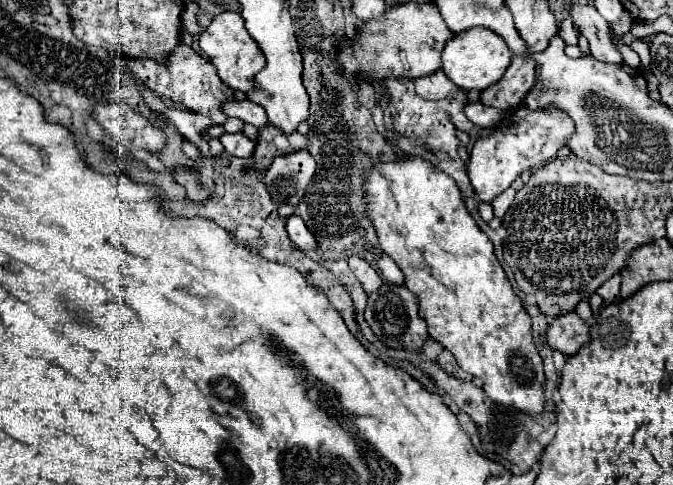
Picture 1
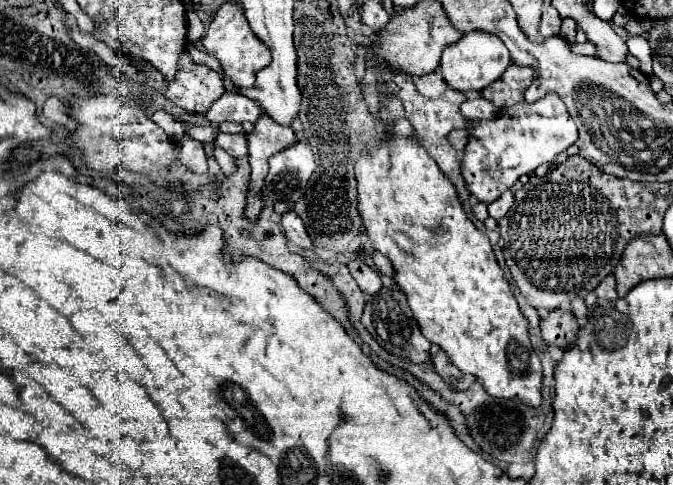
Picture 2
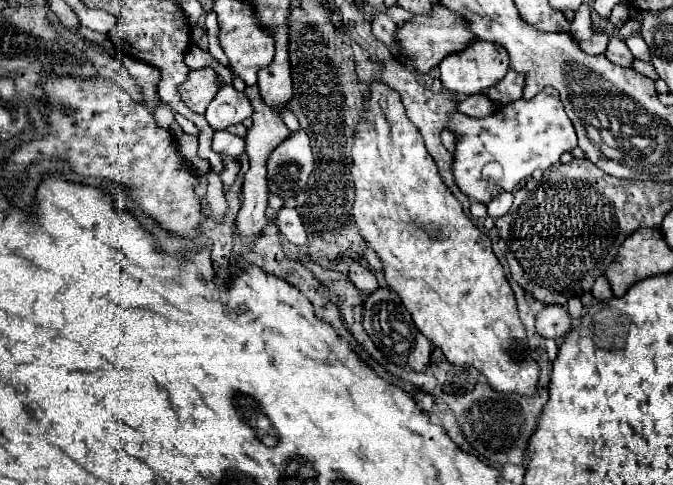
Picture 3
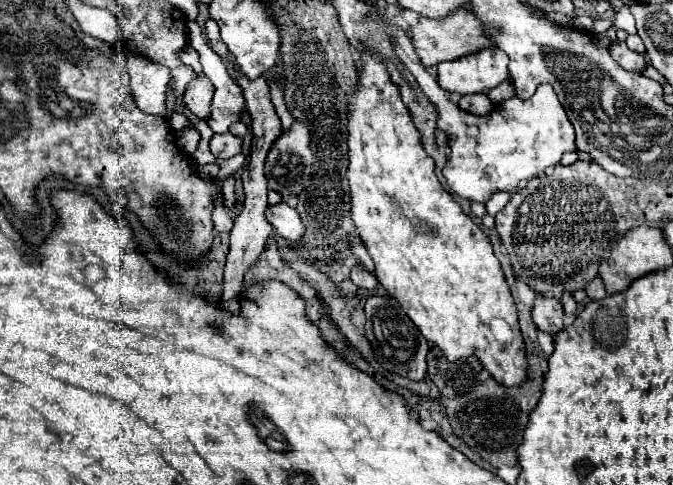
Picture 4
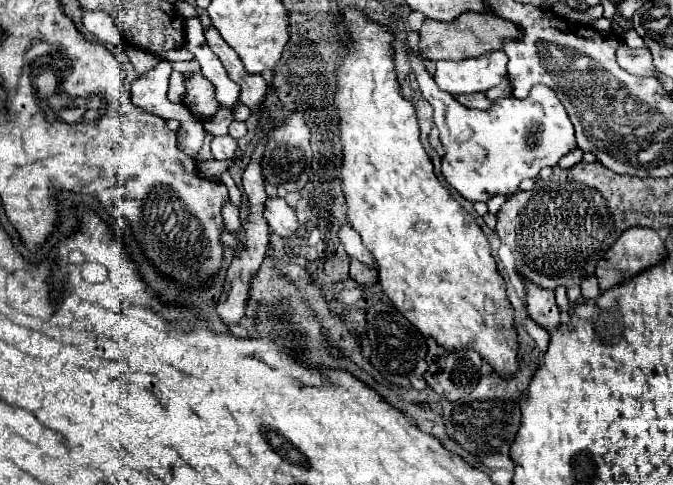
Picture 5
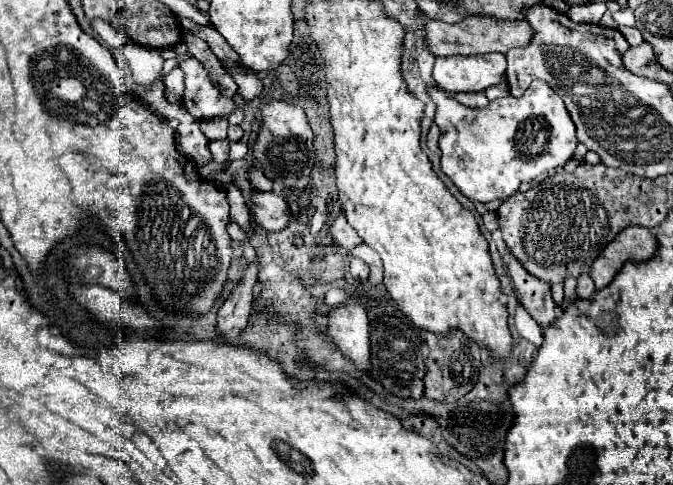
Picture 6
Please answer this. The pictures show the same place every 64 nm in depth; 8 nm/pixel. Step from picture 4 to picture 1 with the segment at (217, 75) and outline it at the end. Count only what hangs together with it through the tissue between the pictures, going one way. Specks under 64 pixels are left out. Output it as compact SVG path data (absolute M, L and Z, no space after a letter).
M230 100L226 104L222 104L222 110L232 116L232 118L240 118L244 120L246 124L252 124L256 128L262 128L268 124L268 118L266 118L266 112L262 110L262 106L250 102L250 100L244 100L244 102L236 102L236 100Z

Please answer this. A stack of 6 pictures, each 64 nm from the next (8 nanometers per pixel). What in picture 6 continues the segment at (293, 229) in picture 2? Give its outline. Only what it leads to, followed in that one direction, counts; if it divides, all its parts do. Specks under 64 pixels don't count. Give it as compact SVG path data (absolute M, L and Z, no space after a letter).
M252 192L250 202L256 222L268 232L282 232L292 222L286 200L274 192Z

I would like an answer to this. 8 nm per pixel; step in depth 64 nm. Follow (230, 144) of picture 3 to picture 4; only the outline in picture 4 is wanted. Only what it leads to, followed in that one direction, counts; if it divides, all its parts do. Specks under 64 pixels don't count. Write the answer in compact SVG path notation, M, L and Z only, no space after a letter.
M226 132L226 134L214 134L210 140L210 150L218 158L230 158L234 154L242 152L242 138Z

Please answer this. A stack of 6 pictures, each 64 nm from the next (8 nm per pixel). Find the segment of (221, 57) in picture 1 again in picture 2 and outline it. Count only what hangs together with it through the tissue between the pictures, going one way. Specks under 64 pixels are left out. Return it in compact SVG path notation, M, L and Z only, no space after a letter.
M224 4L216 12L216 18L210 22L210 26L208 26L208 30L206 30L206 34L204 34L204 38L200 42L202 42L204 50L208 54L212 54L220 62L224 76L228 76L236 88L254 86L256 72L270 64L270 52L254 36L254 32L250 30L250 26L248 26L248 22L244 18L242 8L236 6L236 4Z

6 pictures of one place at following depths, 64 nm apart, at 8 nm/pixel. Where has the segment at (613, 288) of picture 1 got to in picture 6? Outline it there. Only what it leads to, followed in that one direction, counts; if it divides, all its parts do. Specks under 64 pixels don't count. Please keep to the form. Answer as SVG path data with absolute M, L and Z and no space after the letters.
M582 274L582 278L578 278L578 296L590 298L594 292L596 292L596 286L594 286L592 278L588 274Z

